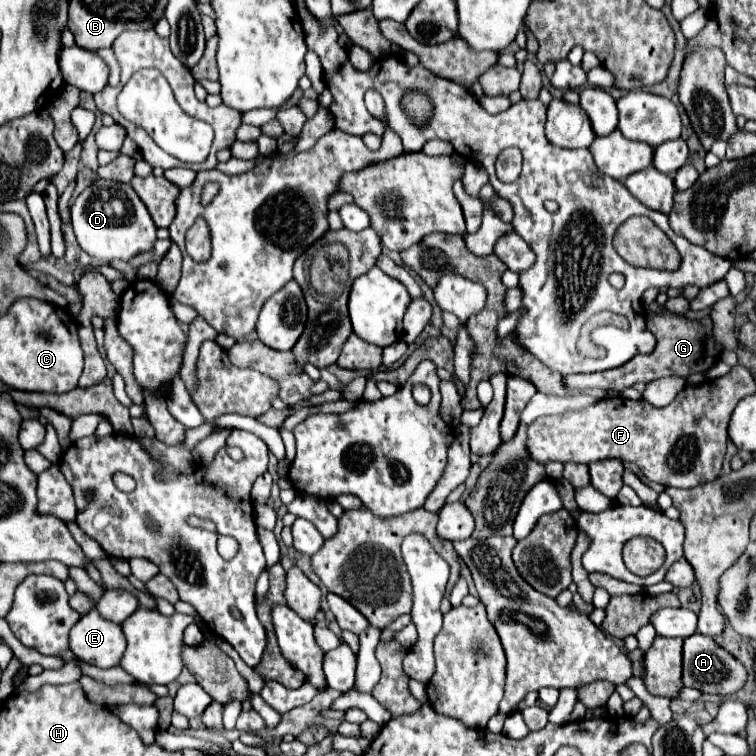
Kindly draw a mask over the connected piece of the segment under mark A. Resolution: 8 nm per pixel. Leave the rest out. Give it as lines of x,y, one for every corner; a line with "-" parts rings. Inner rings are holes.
694,634
684,640
684,652
682,652
682,684
696,688
706,694
734,694
738,692
746,682
746,670
744,666
730,654
726,652
720,644
716,644
708,636

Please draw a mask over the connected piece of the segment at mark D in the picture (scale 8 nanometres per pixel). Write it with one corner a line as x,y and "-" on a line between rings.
98,178
74,200
70,216
82,250
102,262
130,260
156,242
156,224
130,184

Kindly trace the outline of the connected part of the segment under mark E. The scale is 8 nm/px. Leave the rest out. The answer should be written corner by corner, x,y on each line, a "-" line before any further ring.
92,608
72,626
70,650
88,664
112,668
126,650
126,638
120,624
102,618
96,608

